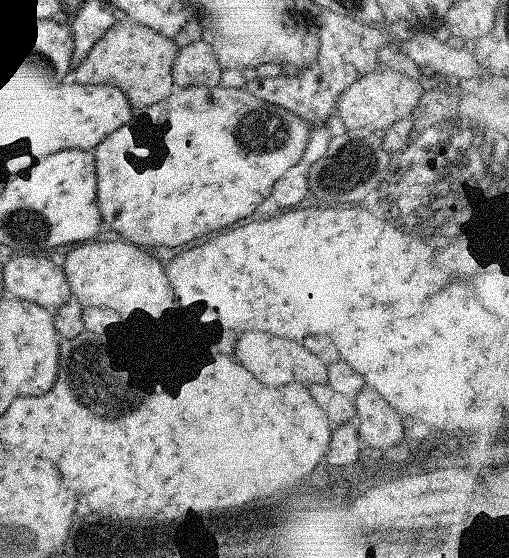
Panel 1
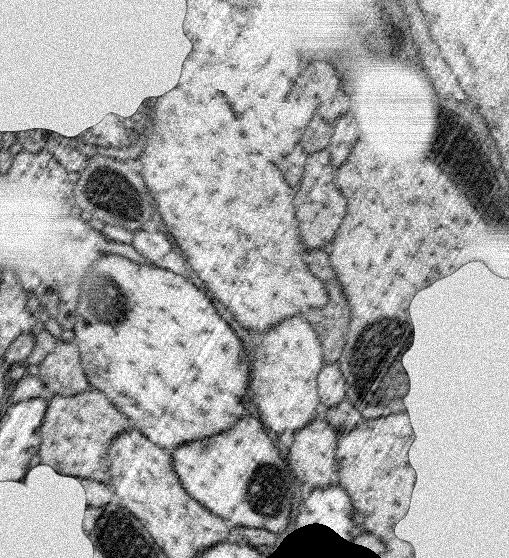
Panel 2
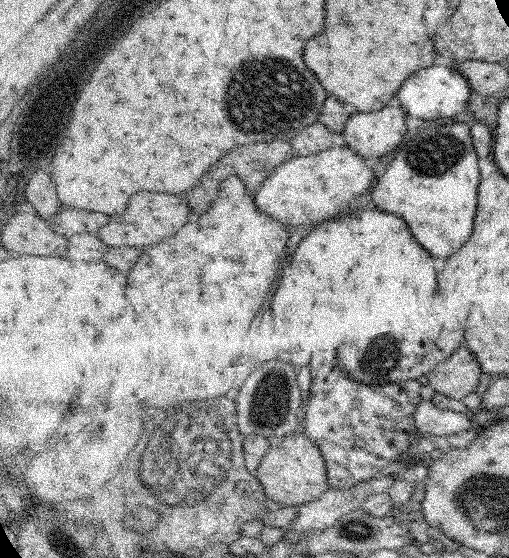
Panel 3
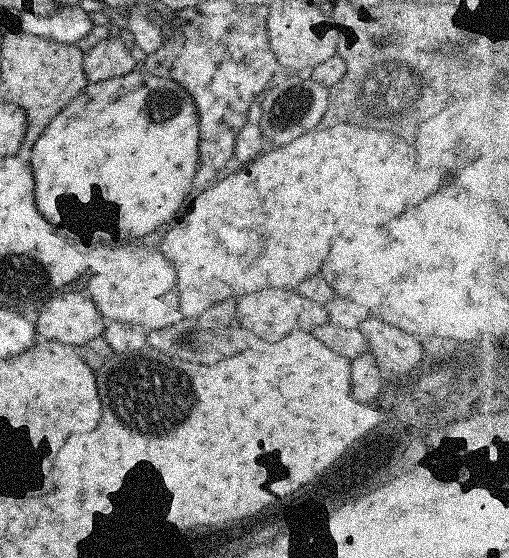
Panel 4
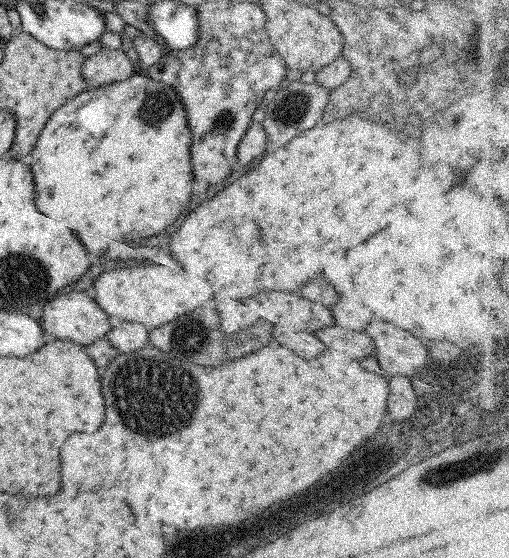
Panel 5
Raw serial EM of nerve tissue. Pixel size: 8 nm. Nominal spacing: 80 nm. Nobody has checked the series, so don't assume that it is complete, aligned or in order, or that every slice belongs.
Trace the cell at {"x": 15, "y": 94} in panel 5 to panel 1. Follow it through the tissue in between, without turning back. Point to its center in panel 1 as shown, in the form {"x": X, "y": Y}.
{"x": 131, "y": 56}

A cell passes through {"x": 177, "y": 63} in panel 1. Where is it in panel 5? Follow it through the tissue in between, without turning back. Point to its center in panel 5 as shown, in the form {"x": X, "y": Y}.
{"x": 108, "y": 66}

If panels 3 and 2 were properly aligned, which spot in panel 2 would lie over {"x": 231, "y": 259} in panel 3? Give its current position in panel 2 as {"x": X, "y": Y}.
{"x": 252, "y": 263}

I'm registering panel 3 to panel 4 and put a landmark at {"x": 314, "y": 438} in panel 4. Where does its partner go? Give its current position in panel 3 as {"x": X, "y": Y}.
{"x": 96, "y": 124}

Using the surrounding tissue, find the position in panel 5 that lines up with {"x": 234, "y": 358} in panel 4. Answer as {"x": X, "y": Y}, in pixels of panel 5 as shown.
{"x": 234, "y": 357}

